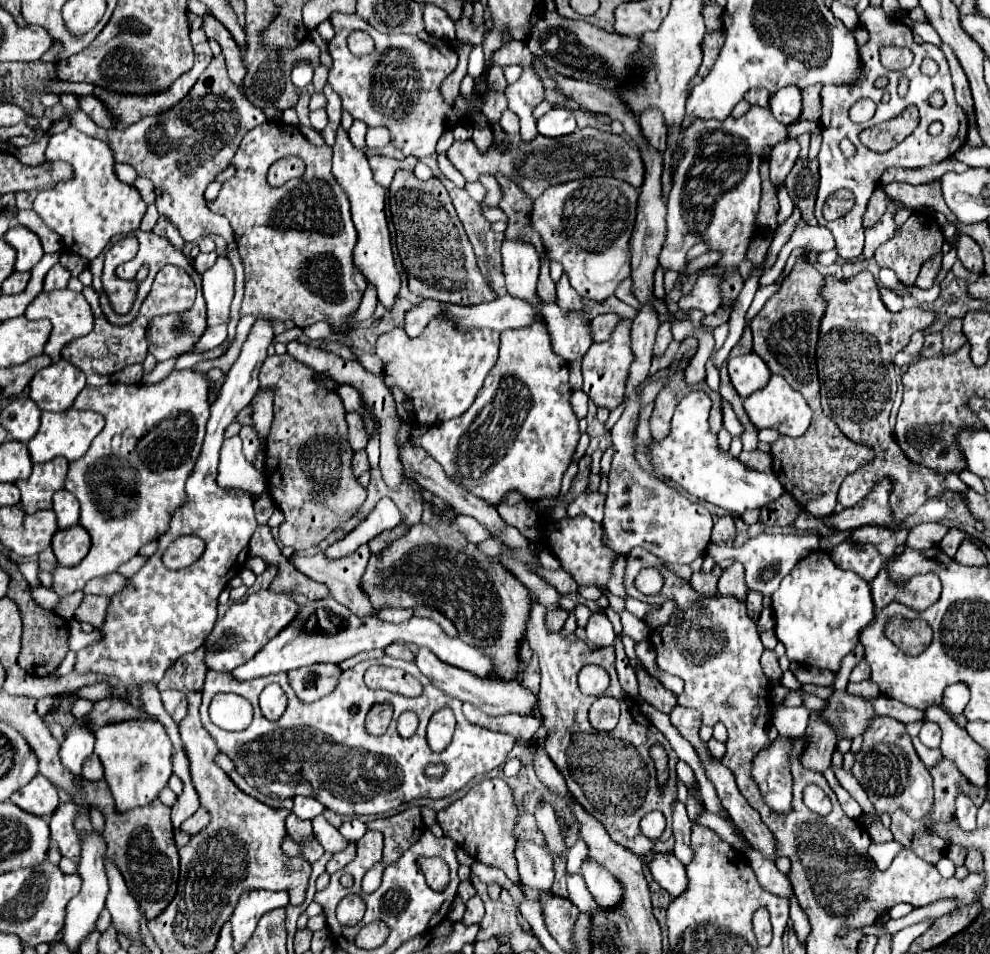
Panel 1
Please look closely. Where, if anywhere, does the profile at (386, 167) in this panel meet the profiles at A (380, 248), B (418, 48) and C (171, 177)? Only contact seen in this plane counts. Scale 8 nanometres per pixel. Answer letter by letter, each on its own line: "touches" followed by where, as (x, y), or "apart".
A: touches (373, 175)
B: touches (412, 156)
C: apart

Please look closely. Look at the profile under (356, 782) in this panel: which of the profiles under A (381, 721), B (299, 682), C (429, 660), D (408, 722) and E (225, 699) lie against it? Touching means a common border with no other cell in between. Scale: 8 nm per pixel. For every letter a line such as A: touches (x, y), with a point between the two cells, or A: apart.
A: touches (371, 734)
B: touches (315, 700)
C: touches (436, 686)
D: touches (416, 729)
E: touches (240, 696)

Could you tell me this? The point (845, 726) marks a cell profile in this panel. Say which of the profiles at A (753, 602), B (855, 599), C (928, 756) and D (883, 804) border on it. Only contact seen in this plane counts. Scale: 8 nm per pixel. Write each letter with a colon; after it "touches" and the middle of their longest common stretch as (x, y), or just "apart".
A: apart
B: touches (845, 656)
C: apart
D: touches (869, 725)

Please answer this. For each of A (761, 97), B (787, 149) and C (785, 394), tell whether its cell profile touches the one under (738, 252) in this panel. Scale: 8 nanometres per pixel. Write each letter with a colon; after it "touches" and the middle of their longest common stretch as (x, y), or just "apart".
A: touches (759, 106)
B: touches (779, 142)
C: apart

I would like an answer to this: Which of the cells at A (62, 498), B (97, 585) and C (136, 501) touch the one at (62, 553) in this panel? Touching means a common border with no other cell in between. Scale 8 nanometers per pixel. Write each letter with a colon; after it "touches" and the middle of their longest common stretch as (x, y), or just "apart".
A: touches (68, 527)
B: apart
C: touches (86, 553)

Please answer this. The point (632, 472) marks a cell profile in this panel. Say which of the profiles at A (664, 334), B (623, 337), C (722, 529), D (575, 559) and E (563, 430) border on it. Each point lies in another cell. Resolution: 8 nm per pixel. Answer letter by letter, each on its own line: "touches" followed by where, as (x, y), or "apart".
A: touches (654, 340)
B: touches (632, 359)
C: touches (711, 530)
D: touches (612, 549)
E: apart

